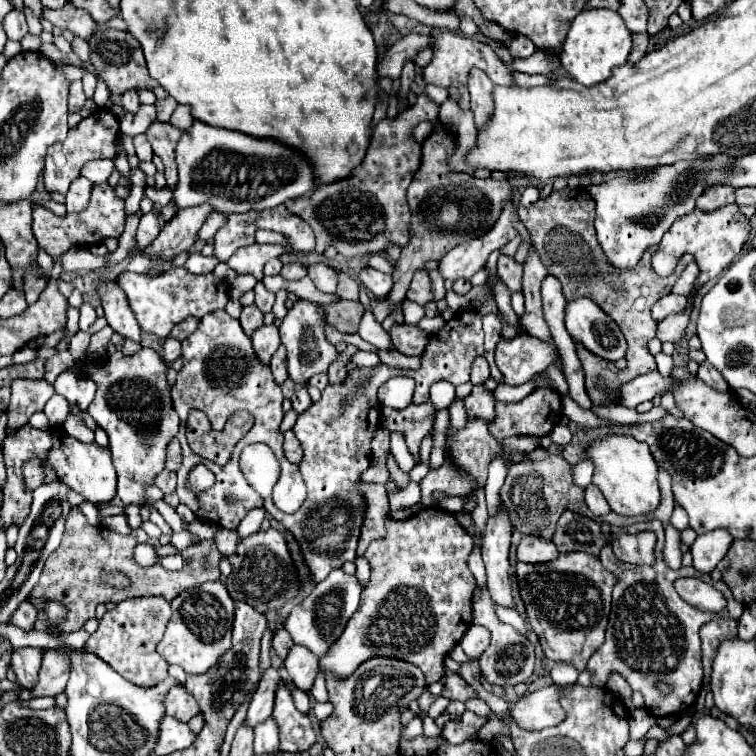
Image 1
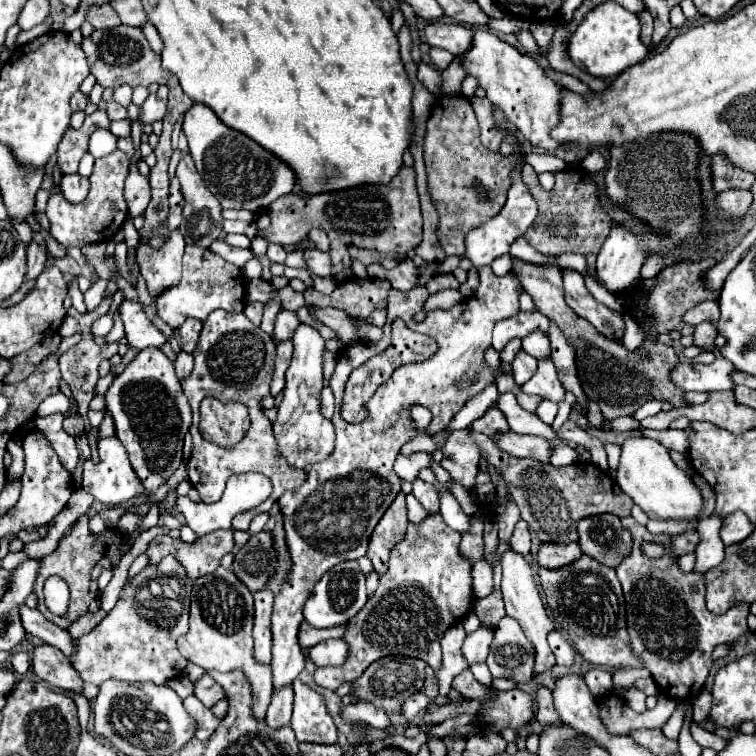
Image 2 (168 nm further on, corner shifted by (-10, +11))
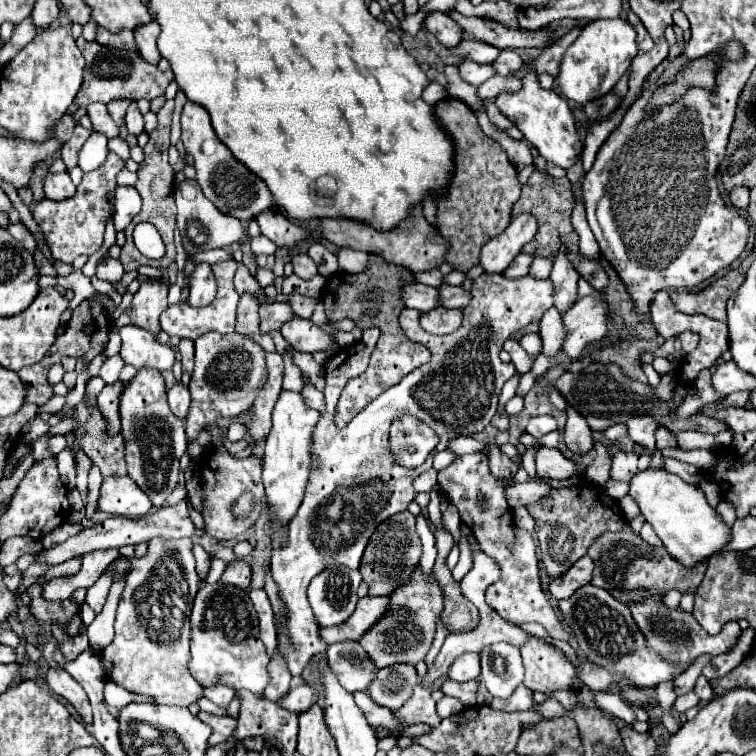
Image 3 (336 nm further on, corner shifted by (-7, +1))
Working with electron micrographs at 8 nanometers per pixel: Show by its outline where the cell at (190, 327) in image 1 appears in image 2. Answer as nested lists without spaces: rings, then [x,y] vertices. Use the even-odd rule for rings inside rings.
[[[186,320],[180,328],[178,328],[178,334],[180,334],[180,342],[182,342],[182,350],[192,354],[194,348],[196,348],[196,342],[198,342],[198,336],[200,336],[200,330],[202,330],[202,322],[200,320]]]

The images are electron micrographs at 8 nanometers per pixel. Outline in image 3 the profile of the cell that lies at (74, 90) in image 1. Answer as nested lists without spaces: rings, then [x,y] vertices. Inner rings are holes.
[[[65,114],[65,118],[55,126],[55,138],[61,138],[63,142],[69,140],[69,134],[73,134],[73,128],[77,126],[77,120],[73,118],[73,114]]]

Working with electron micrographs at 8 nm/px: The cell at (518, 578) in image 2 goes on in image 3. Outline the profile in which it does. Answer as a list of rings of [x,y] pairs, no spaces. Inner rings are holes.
[[[527,634],[521,646],[525,678],[523,684],[537,692],[573,690],[573,678],[577,676],[567,656],[551,644],[547,638]]]

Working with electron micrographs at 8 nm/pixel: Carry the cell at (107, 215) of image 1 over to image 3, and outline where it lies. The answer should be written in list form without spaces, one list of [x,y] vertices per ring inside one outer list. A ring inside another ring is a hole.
[[[111,152],[103,166],[99,166],[97,170],[87,172],[83,176],[83,182],[77,186],[75,198],[69,198],[63,202],[53,202],[49,198],[43,198],[41,202],[35,204],[33,218],[39,224],[39,228],[43,230],[55,260],[71,264],[77,256],[81,256],[81,254],[91,256],[103,246],[105,226],[107,226],[107,220],[113,216],[117,174],[123,168],[125,168],[125,162]]]

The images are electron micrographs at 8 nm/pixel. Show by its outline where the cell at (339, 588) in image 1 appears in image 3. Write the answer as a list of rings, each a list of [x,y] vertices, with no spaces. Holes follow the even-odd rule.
[[[329,566],[309,584],[309,602],[317,624],[337,626],[345,622],[357,606],[357,588],[361,582],[359,570],[351,570],[347,566]]]

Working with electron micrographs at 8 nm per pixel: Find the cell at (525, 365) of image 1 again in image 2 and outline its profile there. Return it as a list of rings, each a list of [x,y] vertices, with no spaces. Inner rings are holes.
[[[520,350],[518,356],[514,358],[514,372],[512,372],[514,382],[516,382],[518,386],[522,386],[524,382],[530,380],[530,376],[532,376],[534,372],[536,372],[536,360],[534,360],[532,356],[528,356],[524,350]]]

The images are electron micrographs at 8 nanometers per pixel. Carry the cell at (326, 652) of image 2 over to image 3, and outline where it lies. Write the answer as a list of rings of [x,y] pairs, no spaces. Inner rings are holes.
[[[337,642],[327,648],[327,662],[339,684],[347,692],[367,690],[369,682],[375,678],[375,666],[359,646],[359,642]],[[355,652],[355,660],[353,660]]]

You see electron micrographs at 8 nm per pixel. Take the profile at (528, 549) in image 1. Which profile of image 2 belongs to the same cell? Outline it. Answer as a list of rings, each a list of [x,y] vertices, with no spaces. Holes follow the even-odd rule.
[[[542,544],[538,552],[538,564],[548,570],[564,568],[582,556],[578,544]]]

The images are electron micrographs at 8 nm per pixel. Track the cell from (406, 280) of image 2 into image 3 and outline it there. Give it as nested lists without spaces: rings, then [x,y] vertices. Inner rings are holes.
[[[409,282],[401,288],[401,300],[407,308],[415,308],[419,312],[429,312],[437,304],[437,288],[421,284],[421,282]]]

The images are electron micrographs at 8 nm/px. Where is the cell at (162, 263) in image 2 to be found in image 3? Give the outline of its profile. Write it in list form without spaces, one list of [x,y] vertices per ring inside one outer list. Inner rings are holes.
[[[149,280],[145,286],[139,286],[139,290],[133,296],[133,302],[127,310],[129,324],[141,326],[149,330],[151,334],[157,334],[159,328],[159,316],[169,306],[167,304],[167,284],[161,280]]]

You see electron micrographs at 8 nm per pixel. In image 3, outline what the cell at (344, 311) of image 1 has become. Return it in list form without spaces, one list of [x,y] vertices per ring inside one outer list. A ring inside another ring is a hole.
[[[371,256],[369,260],[369,268],[361,274],[347,274],[347,272],[337,272],[327,280],[327,288],[323,292],[323,302],[325,302],[325,312],[329,320],[343,320],[343,318],[351,318],[357,322],[357,326],[361,328],[373,328],[377,326],[381,331],[381,335],[377,342],[369,362],[367,370],[363,376],[353,378],[339,400],[337,406],[337,414],[335,414],[335,424],[339,428],[345,428],[347,422],[361,412],[373,398],[377,398],[383,390],[387,390],[389,386],[397,384],[403,376],[407,376],[409,372],[413,372],[416,368],[423,366],[425,362],[429,362],[431,354],[425,346],[413,340],[409,340],[399,322],[397,316],[403,310],[403,302],[399,298],[399,290],[403,284],[411,282],[413,276],[409,270],[405,270],[403,266],[393,266],[389,262],[385,262],[381,256]]]

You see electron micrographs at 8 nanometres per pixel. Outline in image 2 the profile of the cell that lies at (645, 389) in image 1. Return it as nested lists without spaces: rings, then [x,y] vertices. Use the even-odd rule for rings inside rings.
[[[716,358],[712,364],[696,364],[690,368],[688,362],[678,364],[672,370],[672,382],[680,384],[680,388],[698,390],[698,392],[714,392],[714,390],[732,390],[732,374],[736,366],[726,358]]]

